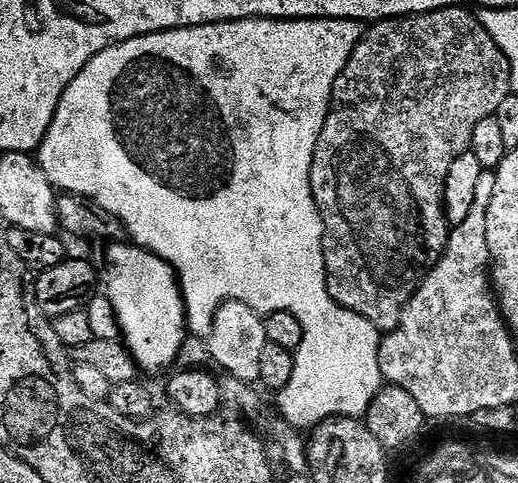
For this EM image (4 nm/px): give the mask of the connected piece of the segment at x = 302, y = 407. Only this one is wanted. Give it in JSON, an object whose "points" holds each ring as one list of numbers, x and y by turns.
{"points":[[243,18,237,22,211,22,205,26,187,26,181,30,163,30,157,34,147,34,146,36,138,36,125,42,119,42,116,46,111,46,102,52,98,52,98,56,94,56,94,60,90,60,90,64,86,64,86,68,82,72,78,72,78,76,74,76,74,80,66,88,66,92,58,104,54,120,50,124,50,128,44,137,44,142,38,151,40,167,43,168,44,175,51,180,57,191,81,194,84,198,91,200,91,202,96,202,102,208,106,208,106,212,114,212,114,216,118,216,118,220,122,220,127,237,135,245,144,247,150,253,158,255,159,258,171,264,173,270,176,271,176,279,180,281,180,294,184,297,184,311,188,317,188,333,193,339,196,337,204,340,211,335,214,316,223,302,241,302,261,316,267,316,274,312,290,312,291,314,300,315,300,323,304,329,304,339,294,352,296,355,294,376,290,376,290,384,286,384,286,388,282,388,275,395,276,402,280,405,280,410,278,409,279,417,283,418,293,428,301,428,300,426,313,428,330,417,363,419,364,415,368,413,368,405,372,403,374,396,379,392,382,385,380,377,381,331,376,329,376,325,373,322,366,320,366,316,358,316,354,312,342,308,330,296,328,291,328,273,324,271,324,221,320,218,320,209,317,208,316,201,312,195,312,181,310,180,314,152,324,127,324,121,328,115,328,105,332,103,332,89,342,72,342,68,346,68,354,48,359,44,360,39,364,37,364,32,365,27,361,23,349,18]]}

